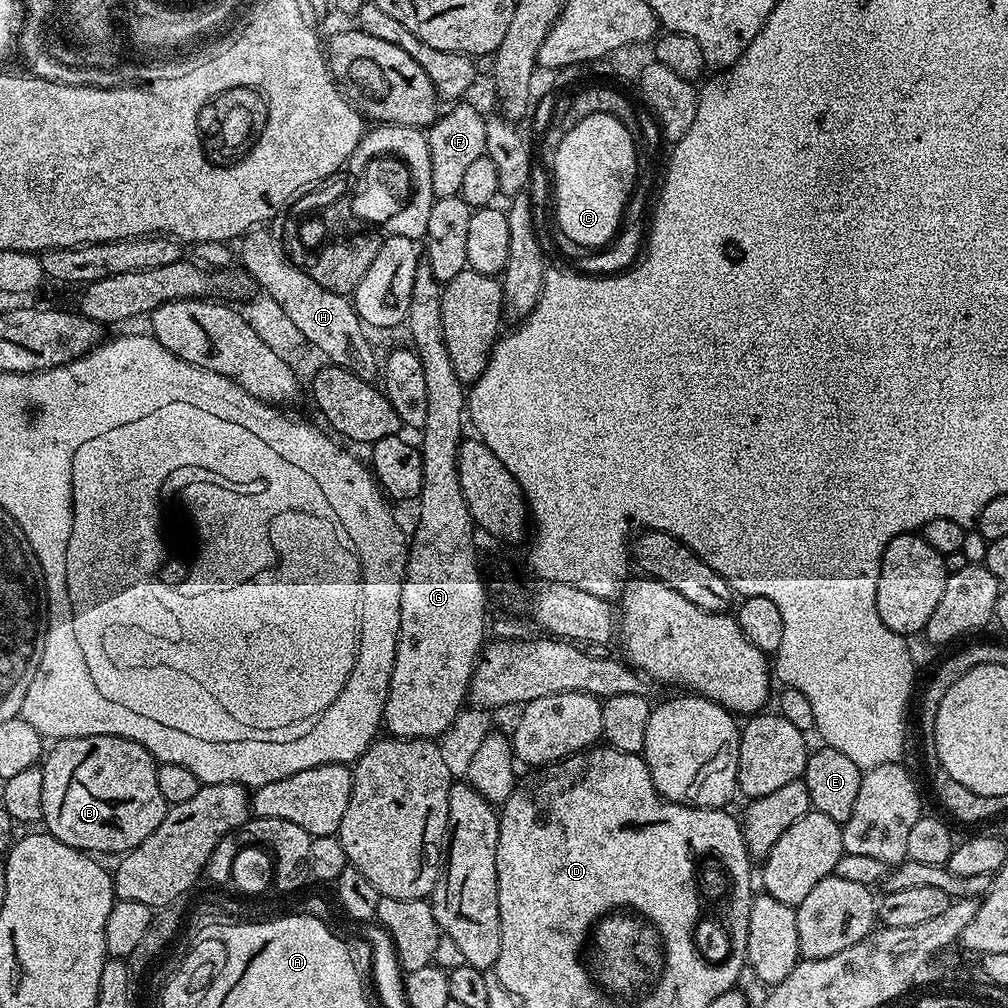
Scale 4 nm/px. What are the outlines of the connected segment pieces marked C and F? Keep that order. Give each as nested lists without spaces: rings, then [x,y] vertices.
[[[590,114],[565,134],[554,154],[554,162],[550,165],[550,176],[554,181],[554,220],[556,218],[560,223],[565,238],[581,244],[584,250],[603,249],[612,243],[620,230],[624,208],[638,175],[632,135],[633,129],[622,126],[618,118],[610,118],[610,114]]]
[[[456,102],[448,113],[437,115],[436,121],[427,129],[430,146],[430,186],[435,198],[459,196],[466,170],[475,160],[486,155],[486,116],[468,102]]]

